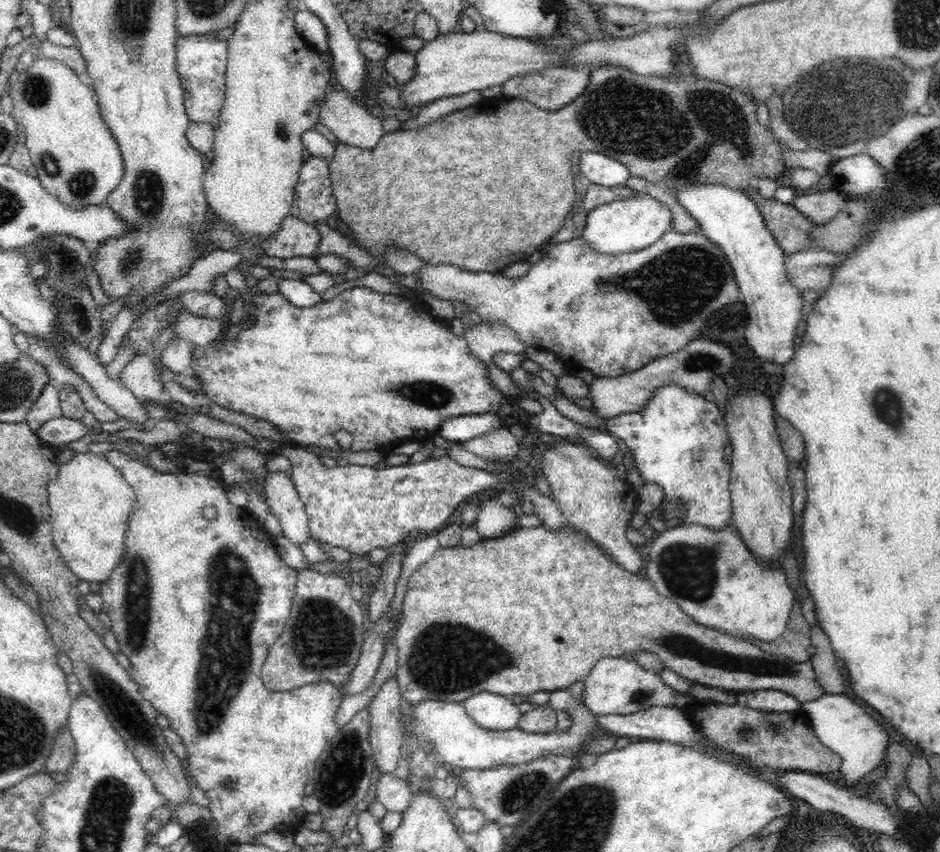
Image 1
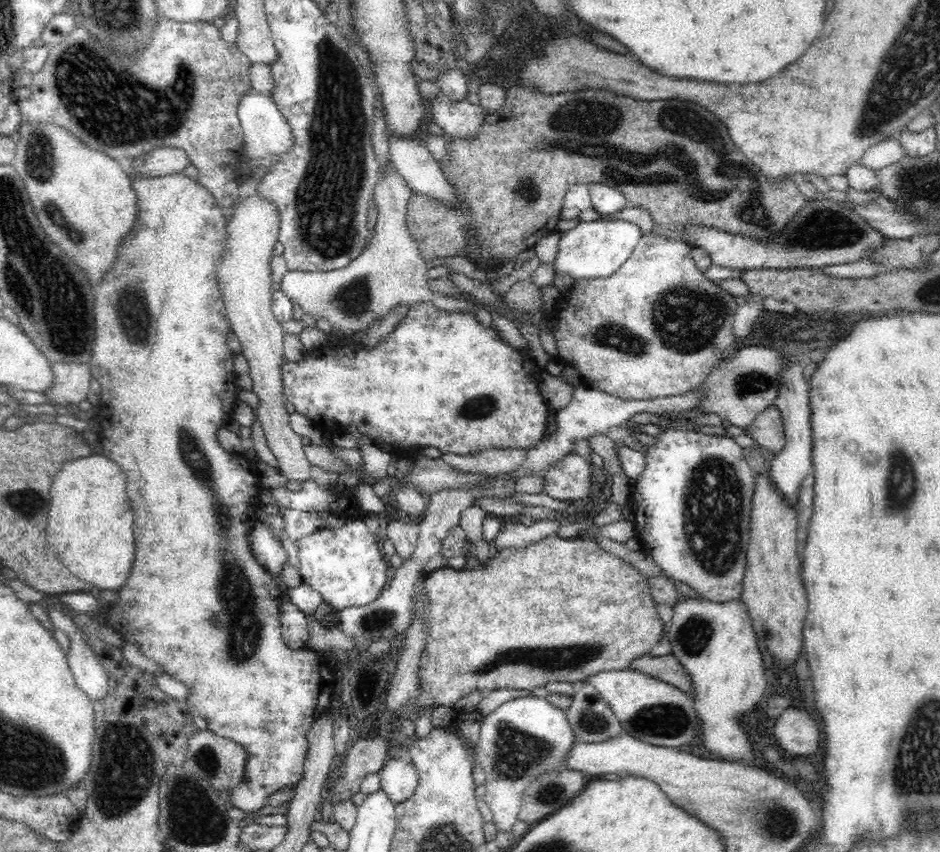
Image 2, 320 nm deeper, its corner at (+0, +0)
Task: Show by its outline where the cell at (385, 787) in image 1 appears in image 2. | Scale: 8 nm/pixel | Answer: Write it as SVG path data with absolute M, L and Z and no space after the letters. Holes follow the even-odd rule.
M408 757L388 760L379 772L382 789L394 805L411 798L420 782L416 766Z

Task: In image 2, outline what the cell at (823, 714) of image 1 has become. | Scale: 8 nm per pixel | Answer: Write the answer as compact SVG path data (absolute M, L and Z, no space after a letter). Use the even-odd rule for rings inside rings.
M798 705L789 706L773 721L772 728L772 737L776 740L773 746L779 752L786 752L786 754L791 755L810 754L810 752L814 752L818 748L818 744L821 744L821 732L818 730L816 720Z

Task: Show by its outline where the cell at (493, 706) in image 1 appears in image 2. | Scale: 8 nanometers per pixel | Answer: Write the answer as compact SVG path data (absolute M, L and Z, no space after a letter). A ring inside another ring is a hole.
M536 695L508 700L483 718L475 754L477 763L486 773L484 801L491 808L498 831L512 830L523 793L532 781L548 772L566 771L567 754L577 742L567 711Z

